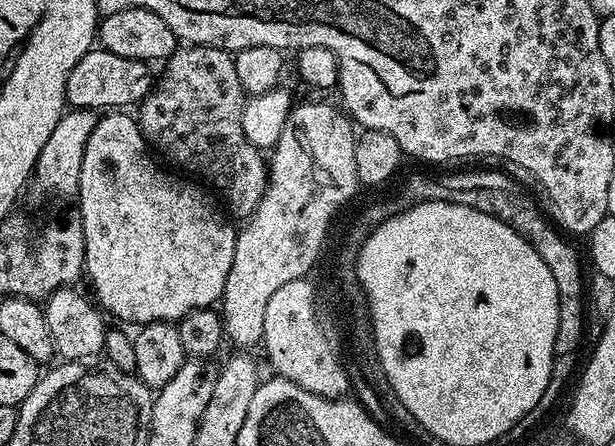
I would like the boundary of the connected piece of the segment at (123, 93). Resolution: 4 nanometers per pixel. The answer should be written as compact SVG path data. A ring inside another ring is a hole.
M94 46L75 64L75 70L67 78L65 103L70 109L88 108L90 110L125 110L128 104L140 105L141 101L155 87L155 72L144 60L119 58L106 48Z

